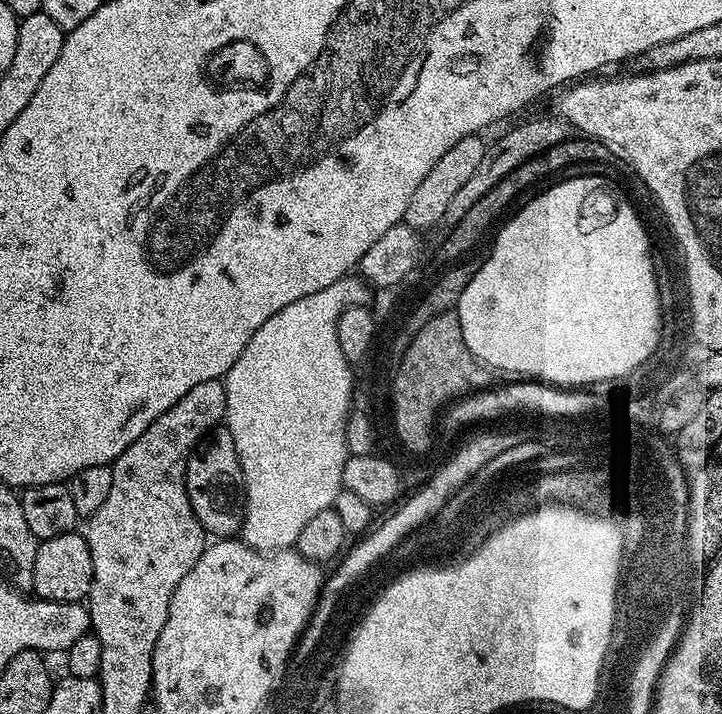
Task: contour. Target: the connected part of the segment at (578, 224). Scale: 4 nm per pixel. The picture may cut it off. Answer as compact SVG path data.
M572 176L546 189L541 196L534 197L504 229L500 228L494 236L496 244L491 245L488 268L481 270L480 276L471 277L466 290L462 290L460 295L458 311L462 334L473 354L492 368L510 370L517 377L535 378L552 386L598 386L594 384L603 385L616 374L616 370L624 370L624 364L638 364L643 368L640 356L652 359L648 354L650 326L644 326L646 312L652 312L652 304L648 302L648 252L643 250L642 233L634 224L633 206L633 201L628 201L604 176Z

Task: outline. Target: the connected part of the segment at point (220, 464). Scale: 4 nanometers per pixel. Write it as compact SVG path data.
M221 426L212 429L188 455L188 465L184 475L186 494L190 498L190 506L198 518L198 522L204 527L205 533L216 538L232 538L244 527L244 475L242 474L242 462L238 458L238 450L234 446L234 438L229 434L227 427Z

